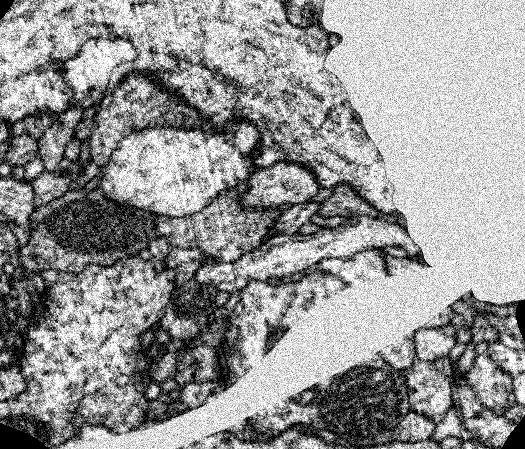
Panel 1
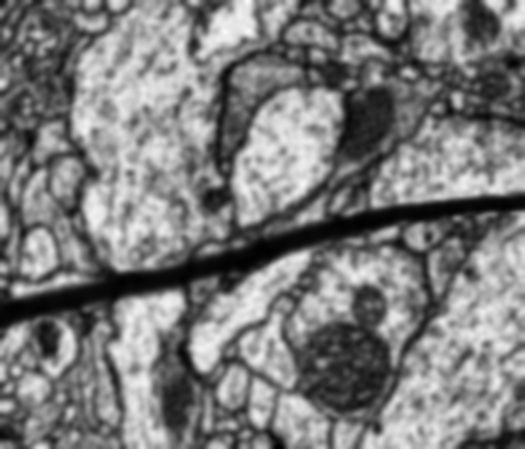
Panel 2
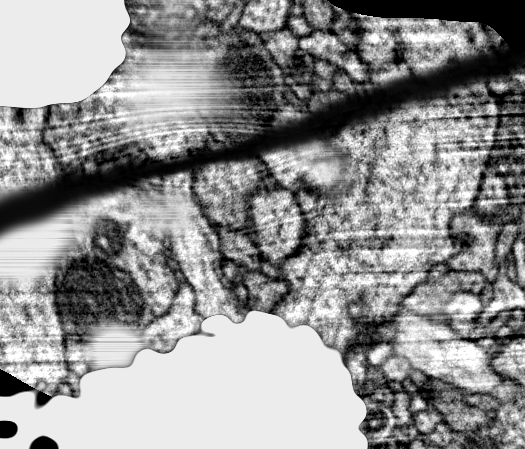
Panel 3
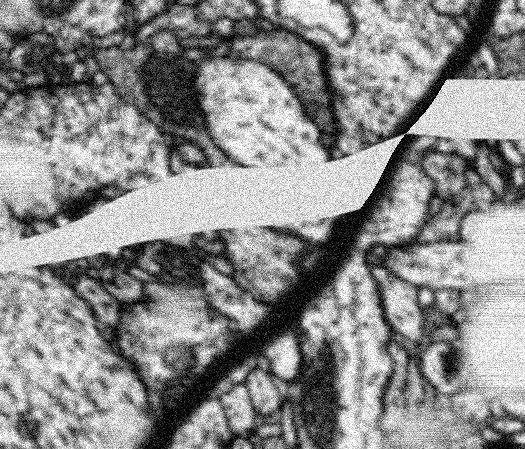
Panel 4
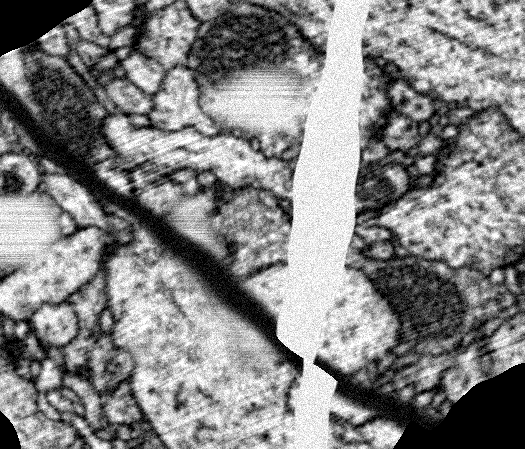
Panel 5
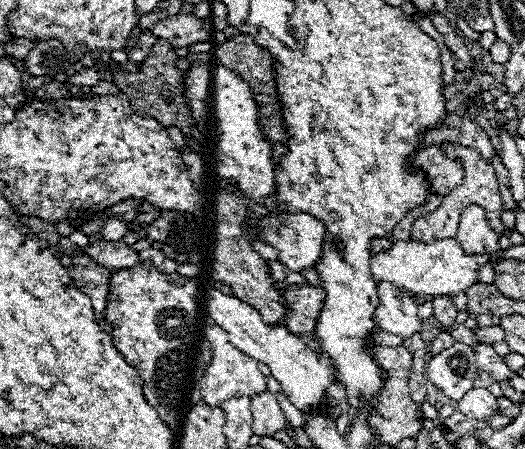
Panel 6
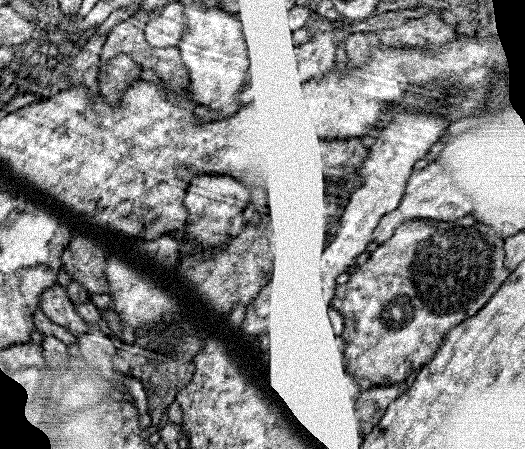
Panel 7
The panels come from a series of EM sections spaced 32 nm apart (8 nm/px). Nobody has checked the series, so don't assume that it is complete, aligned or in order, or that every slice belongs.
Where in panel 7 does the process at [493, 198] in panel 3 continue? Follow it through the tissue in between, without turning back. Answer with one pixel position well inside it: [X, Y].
[84, 68]

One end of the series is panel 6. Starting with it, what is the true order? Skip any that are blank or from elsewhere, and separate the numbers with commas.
6, 7, 2, 4, 5, 1, 3

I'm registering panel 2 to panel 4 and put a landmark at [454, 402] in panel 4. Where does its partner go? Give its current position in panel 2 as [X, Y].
[49, 384]

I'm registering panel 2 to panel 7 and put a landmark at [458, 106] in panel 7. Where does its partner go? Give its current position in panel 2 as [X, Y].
[187, 401]

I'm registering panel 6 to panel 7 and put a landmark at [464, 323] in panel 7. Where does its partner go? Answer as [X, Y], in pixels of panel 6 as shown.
[139, 383]

